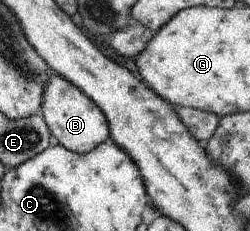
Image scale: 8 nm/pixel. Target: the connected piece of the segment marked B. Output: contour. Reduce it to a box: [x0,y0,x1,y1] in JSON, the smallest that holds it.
[40,73,110,154]

